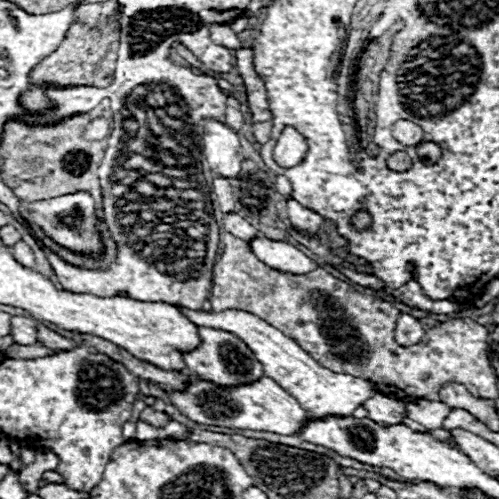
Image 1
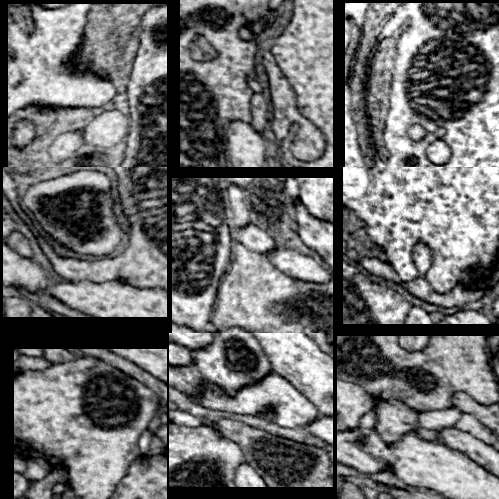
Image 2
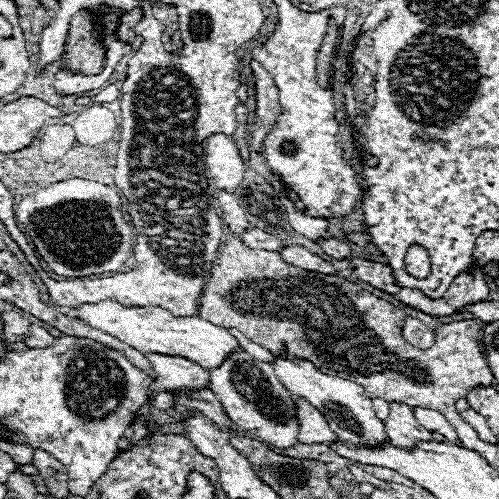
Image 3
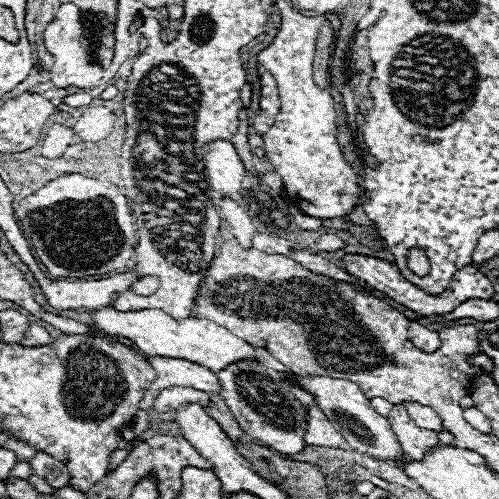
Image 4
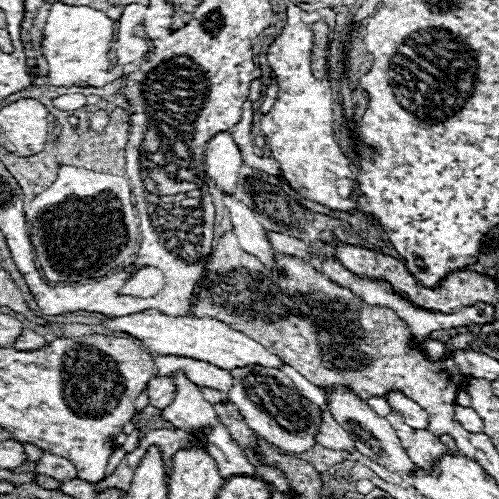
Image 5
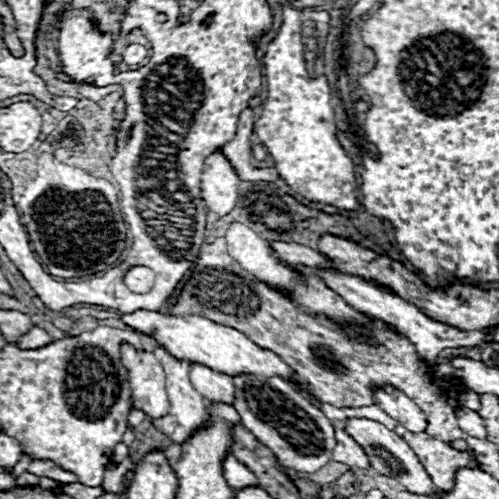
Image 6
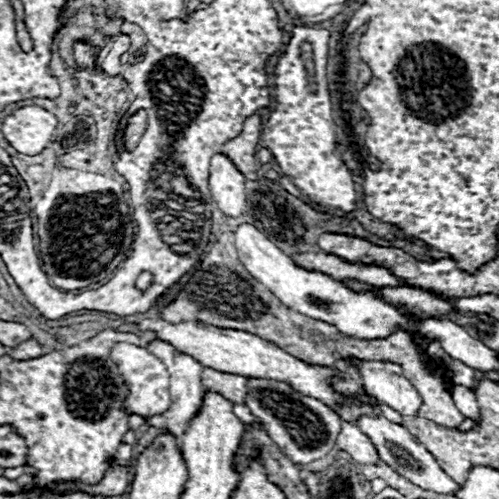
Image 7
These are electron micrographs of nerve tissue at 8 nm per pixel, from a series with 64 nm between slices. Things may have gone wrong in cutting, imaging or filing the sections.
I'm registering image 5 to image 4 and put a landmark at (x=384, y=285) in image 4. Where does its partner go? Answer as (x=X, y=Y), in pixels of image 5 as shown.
(x=388, y=287)

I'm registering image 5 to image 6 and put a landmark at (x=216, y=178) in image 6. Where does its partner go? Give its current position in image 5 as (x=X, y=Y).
(x=220, y=161)

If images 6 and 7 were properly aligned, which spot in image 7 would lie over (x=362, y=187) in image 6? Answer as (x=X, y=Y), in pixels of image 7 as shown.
(x=364, y=197)

